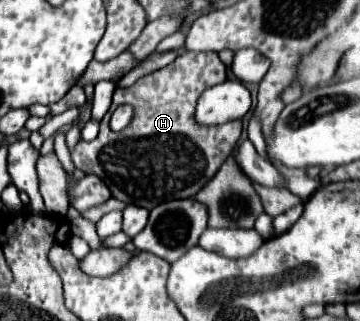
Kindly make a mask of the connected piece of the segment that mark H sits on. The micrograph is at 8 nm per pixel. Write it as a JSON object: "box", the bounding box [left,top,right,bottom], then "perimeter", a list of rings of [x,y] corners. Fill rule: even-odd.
{"box":[71,51,241,209],"perimeter":[[[187,51],[167,67],[141,77],[135,85],[115,89],[111,109],[101,121],[97,139],[91,143],[81,139],[71,151],[75,167],[87,175],[101,177],[113,197],[137,207],[153,209],[163,201],[193,197],[207,185],[227,155],[233,153],[241,135],[241,121],[201,127],[193,119],[197,97],[223,81],[225,65],[217,53]],[[119,105],[133,105],[133,119],[123,131],[115,133],[109,129],[109,117]]]}

